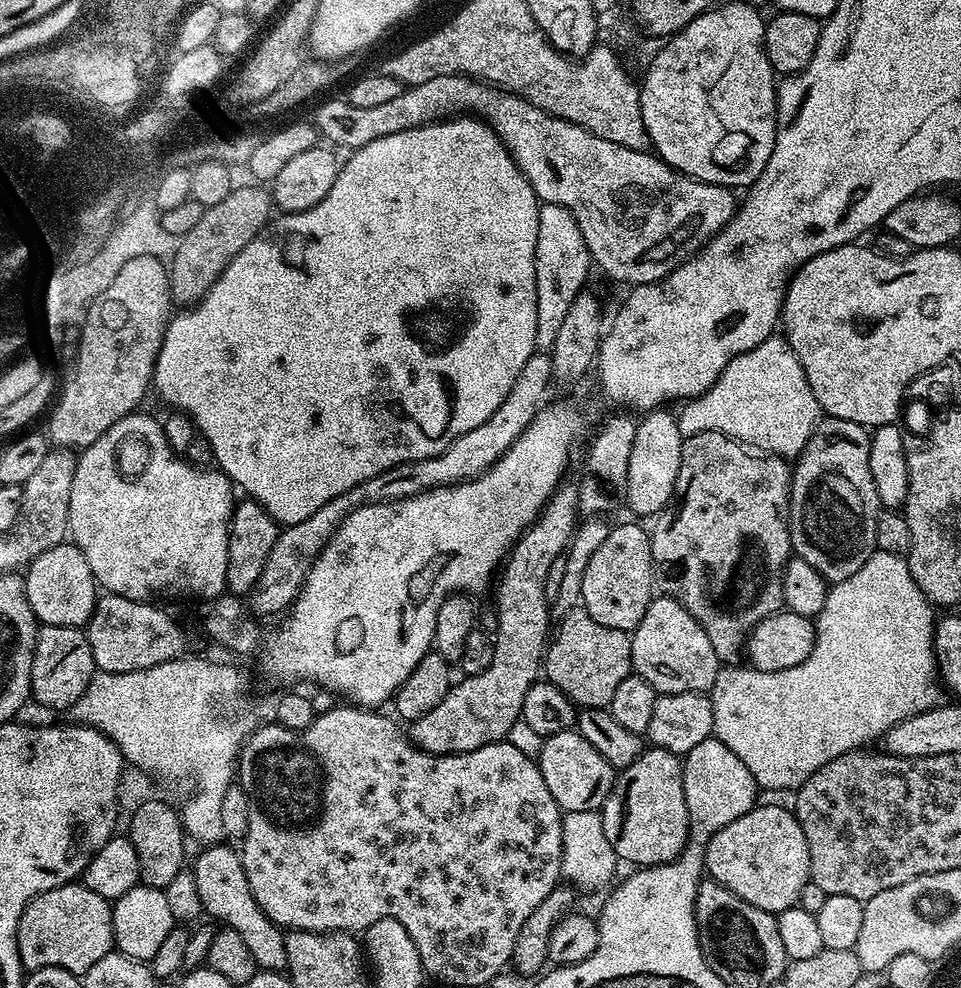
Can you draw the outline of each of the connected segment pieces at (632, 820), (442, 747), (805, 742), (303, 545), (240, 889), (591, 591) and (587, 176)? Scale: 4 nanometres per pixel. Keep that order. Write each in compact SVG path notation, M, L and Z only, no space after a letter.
M655 746L645 747L644 753L640 755L634 762L630 762L630 766L619 769L614 786L610 790L610 794L604 800L603 808L599 809L600 817L602 818L602 830L606 830L606 838L610 842L610 846L614 850L617 861L624 860L628 866L651 866L653 864L670 864L681 850L689 844L689 824L686 806L686 794L683 793L683 763L681 757L675 752L668 752L665 748L657 748Z
M561 483L556 489L537 520L512 545L512 550L502 565L498 576L500 586L496 590L496 645L493 646L492 656L490 652L490 659L485 663L484 669L473 676L465 675L464 680L457 679L446 698L442 698L442 702L438 702L434 710L429 710L422 714L422 718L407 725L408 739L423 752L435 756L457 756L478 750L487 744L499 744L507 737L510 726L521 719L520 711L522 702L526 702L526 690L530 690L530 686L537 683L541 675L546 641L550 636L550 593L546 590L546 578L550 566L565 555L578 523L578 487L575 483L568 483Z
M879 550L873 552L872 557L862 566L862 570L858 570L858 574L829 587L826 606L822 606L820 615L814 620L816 641L814 642L814 650L810 650L810 658L806 658L806 662L802 662L798 666L790 666L790 670L774 670L773 672L760 672L751 666L743 666L744 668L740 668L741 666L721 667L718 678L714 678L714 686L710 690L710 699L714 710L714 726L712 727L714 736L725 743L734 754L738 754L761 789L769 788L772 792L789 791L788 793L791 793L802 787L806 778L810 778L810 774L814 774L814 770L826 766L826 762L834 762L834 758L838 758L842 754L863 749L865 746L871 745L868 744L871 740L879 741L884 733L889 732L894 726L898 726L898 722L916 714L922 714L941 703L942 684L938 679L936 667L936 622L938 616L932 611L934 611L933 605L924 597L918 582L914 582L914 578L910 574L907 559L903 555L894 553Z
M533 354L526 366L522 366L518 378L514 378L514 386L510 394L506 394L502 406L498 406L498 410L494 410L494 414L490 414L490 418L486 418L482 426L474 426L474 430L459 436L442 454L419 462L394 466L370 478L365 484L355 484L353 488L346 490L346 494L314 510L314 514L310 514L310 518L305 518L303 522L281 527L266 558L266 566L262 566L262 574L258 574L258 582L254 582L254 586L246 594L247 611L256 618L276 615L279 617L287 613L304 584L310 566L316 561L316 555L326 546L337 526L361 504L377 504L380 500L401 500L429 488L446 488L450 484L461 484L464 480L480 476L487 468L492 468L494 462L498 462L498 458L502 458L506 450L510 450L522 430L526 430L526 426L534 422L545 403L544 395L551 384L554 384L551 355Z
M221 842L201 847L196 861L191 861L192 885L198 890L200 907L209 912L221 925L233 928L246 942L246 950L254 958L257 969L284 970L288 966L288 942L285 933L263 912L246 882L246 870L240 861L240 853L234 847L227 848Z
M620 524L609 527L606 542L594 550L586 574L582 574L582 606L602 626L632 633L642 622L646 606L654 595L652 574L652 538L647 527L640 524Z
M470 76L430 78L430 82L405 87L398 98L390 98L390 102L382 102L379 106L354 106L344 98L328 100L317 106L314 123L317 133L323 139L325 136L329 145L337 149L355 150L374 142L374 138L386 138L386 134L398 134L402 130L434 124L461 114L471 114L496 131L496 137L504 143L512 161L527 178L537 200L557 204L574 214L588 253L592 255L593 265L620 284L635 286L665 280L678 265L686 263L712 237L717 236L736 213L738 200L737 197L732 197L735 196L733 189L692 180L686 174L674 170L651 151L627 148L618 142L598 138L581 124L552 116L529 100L515 96L513 92L494 88L491 84L473 80Z

